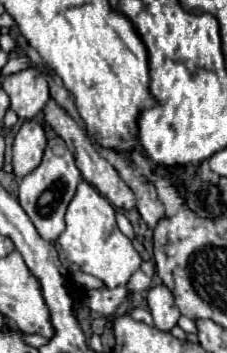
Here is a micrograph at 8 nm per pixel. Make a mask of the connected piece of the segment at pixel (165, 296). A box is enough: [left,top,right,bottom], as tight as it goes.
[147,284,179,332]

